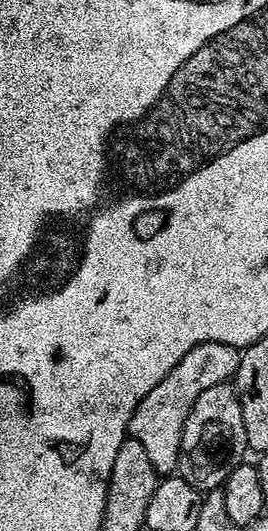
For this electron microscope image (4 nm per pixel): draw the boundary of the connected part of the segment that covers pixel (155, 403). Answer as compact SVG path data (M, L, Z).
M217 342L198 344L190 348L190 352L186 352L186 356L182 356L182 360L178 360L178 364L174 364L174 368L170 368L170 372L166 372L166 376L162 376L162 380L158 380L150 392L146 392L138 408L134 408L128 433L138 440L138 444L142 444L157 475L171 475L179 467L182 428L186 424L186 416L190 416L190 408L194 408L194 400L198 400L206 388L235 379L240 355L241 351L234 346Z

